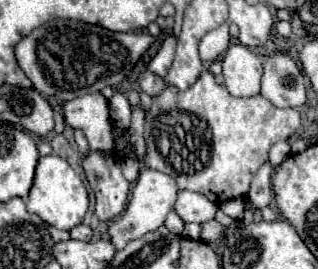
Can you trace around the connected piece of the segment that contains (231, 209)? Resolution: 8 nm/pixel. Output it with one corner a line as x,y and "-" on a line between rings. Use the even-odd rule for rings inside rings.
228,200
226,204
220,204
220,208
224,210
224,214
228,214
234,222
242,220
242,212
244,212
244,202
242,200

